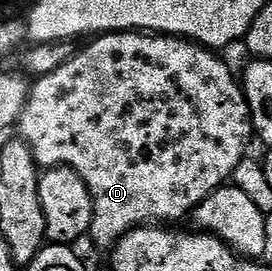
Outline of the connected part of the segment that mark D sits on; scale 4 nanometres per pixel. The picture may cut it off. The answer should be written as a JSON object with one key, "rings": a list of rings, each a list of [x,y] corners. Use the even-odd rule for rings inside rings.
{"rings":[[[147,32],[102,34],[93,37],[88,44],[85,50],[84,47],[77,49],[74,57],[62,64],[58,72],[50,72],[31,83],[24,111],[20,113],[18,134],[30,148],[37,166],[68,166],[82,178],[94,204],[90,242],[98,249],[108,252],[124,235],[138,229],[139,226],[176,224],[179,223],[176,222],[179,218],[187,219],[200,202],[225,185],[238,168],[238,164],[245,161],[247,154],[244,153],[247,152],[248,145],[254,142],[254,127],[243,85],[238,81],[237,75],[236,78],[232,75],[231,68],[220,59],[223,57],[209,50],[207,46],[200,46],[197,42],[188,41],[187,38],[173,38]]]}

